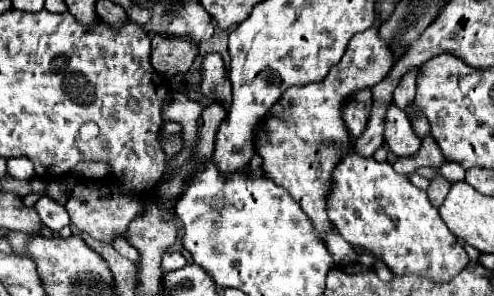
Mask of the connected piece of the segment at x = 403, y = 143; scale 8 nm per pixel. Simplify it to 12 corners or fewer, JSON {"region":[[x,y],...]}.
{"region":[[395,105],[385,117],[385,143],[397,157],[421,147],[407,113]]}

